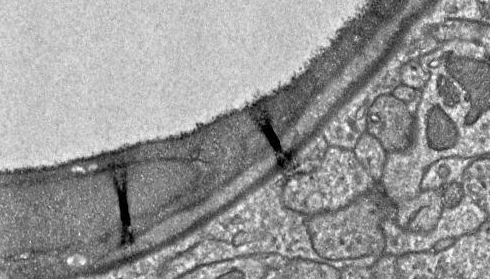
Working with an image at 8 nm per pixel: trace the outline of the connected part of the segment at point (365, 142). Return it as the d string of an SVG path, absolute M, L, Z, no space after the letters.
M366 131L358 139L353 152L371 177L378 183L382 176L387 154L379 140Z

